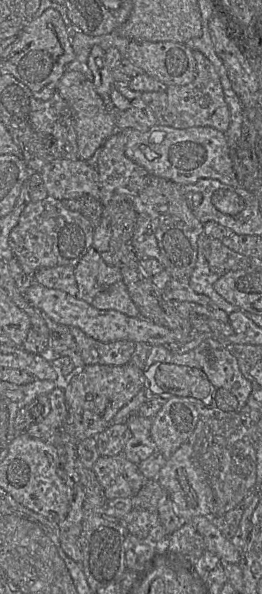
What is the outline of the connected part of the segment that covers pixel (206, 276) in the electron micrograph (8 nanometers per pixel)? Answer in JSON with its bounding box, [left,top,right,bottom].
[190,233,239,315]

